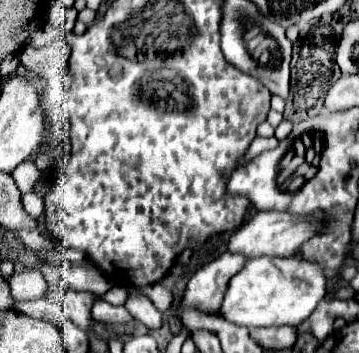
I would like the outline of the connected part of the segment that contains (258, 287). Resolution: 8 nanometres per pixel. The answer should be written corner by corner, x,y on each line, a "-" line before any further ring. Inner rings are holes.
292,255
286,259
272,257
274,269
266,269
266,257
254,257
230,279
224,301
220,305
220,315
242,327
282,327
298,325
310,317
318,301
326,293
326,275
322,265
300,259

